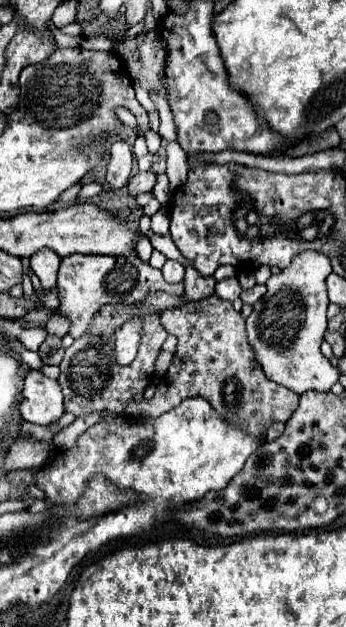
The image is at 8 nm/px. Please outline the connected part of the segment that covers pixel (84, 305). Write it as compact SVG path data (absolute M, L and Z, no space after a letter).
M130 253L128 257L124 255L68 255L62 259L60 271L58 271L58 293L60 293L60 309L64 315L72 319L70 335L80 337L86 333L90 317L104 305L104 303L136 303L146 297L148 291L168 291L174 295L184 293L182 283L166 283L162 273L150 263L144 263L136 253Z

